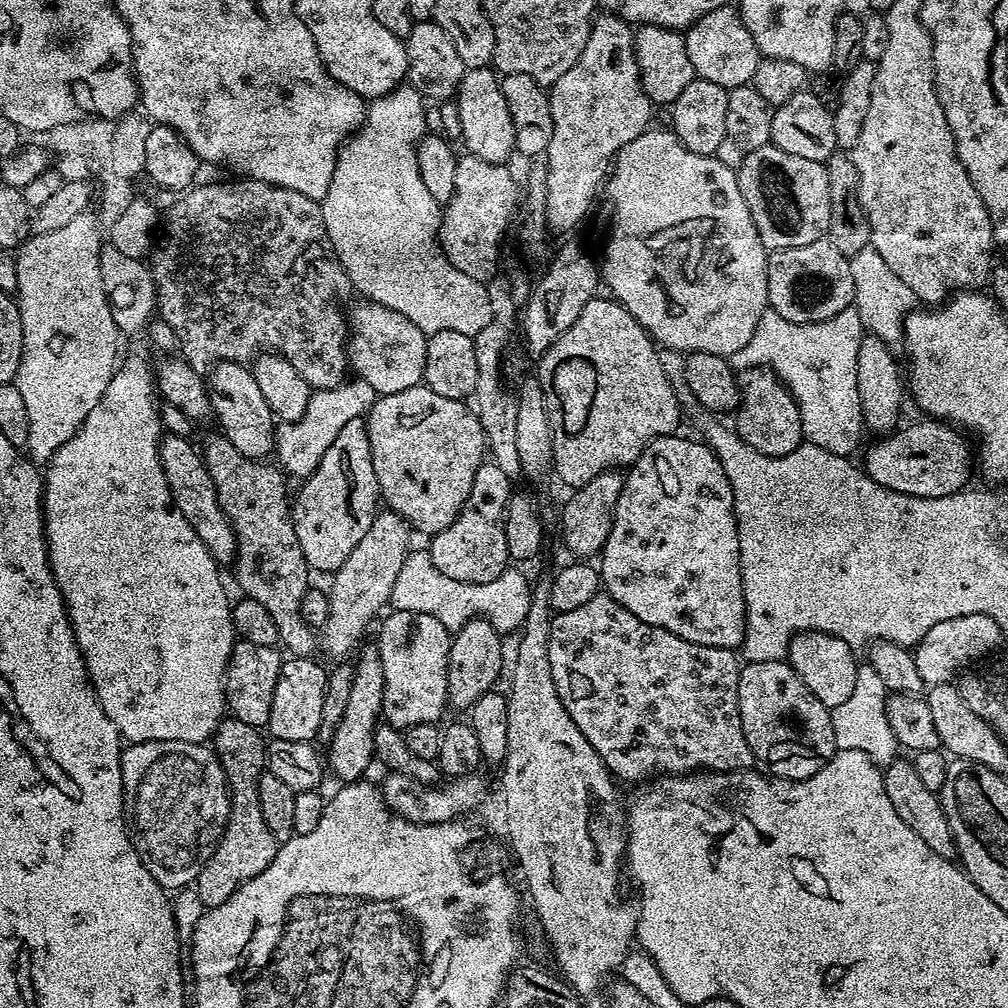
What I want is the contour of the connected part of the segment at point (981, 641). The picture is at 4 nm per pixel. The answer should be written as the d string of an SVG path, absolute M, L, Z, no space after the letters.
M966 614L962 618L946 618L946 622L938 622L938 626L930 626L930 630L926 630L920 643L915 645L914 655L918 674L922 674L922 682L926 686L955 681L958 673L971 665L968 664L971 660L994 651L1000 643L1002 637L998 622L994 622L994 618L986 614Z

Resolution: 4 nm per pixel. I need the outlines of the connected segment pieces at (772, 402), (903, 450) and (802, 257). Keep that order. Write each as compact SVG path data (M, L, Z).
M767 368L742 369L738 372L740 382L740 406L734 413L734 430L754 450L767 456L790 454L804 440L800 421L800 407L787 385Z
M924 418L921 424L902 428L881 435L869 446L862 461L869 478L892 492L918 498L942 498L964 492L968 480L968 444L960 437L961 429L935 418Z
M827 238L810 242L810 246L794 246L793 248L778 248L768 258L768 308L776 311L782 318L789 319L794 323L818 323L823 320L834 318L842 310L846 310L853 303L856 291L854 290L854 278L850 278L849 257L844 256L832 245Z

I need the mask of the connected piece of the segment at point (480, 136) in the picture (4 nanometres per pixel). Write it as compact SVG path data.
M491 67L467 69L460 82L460 87L456 89L455 104L456 116L460 119L460 132L464 135L465 146L468 147L465 149L471 155L482 158L486 162L505 163L509 159L507 156L513 155L516 143L512 138L514 122L510 118L510 109L506 106L506 98L502 98L502 90L500 89L500 80L497 73Z

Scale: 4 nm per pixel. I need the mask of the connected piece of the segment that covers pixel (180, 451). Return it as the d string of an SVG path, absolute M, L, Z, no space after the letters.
M165 435L160 442L160 461L162 462L162 470L166 474L166 486L170 490L172 500L176 503L176 509L182 514L182 518L186 518L186 522L190 522L190 526L194 526L194 534L198 534L198 538L208 548L214 561L231 561L236 553L236 535L233 534L232 525L224 517L224 511L220 508L216 497L216 487L210 478L207 466L204 464L203 455L186 437Z

